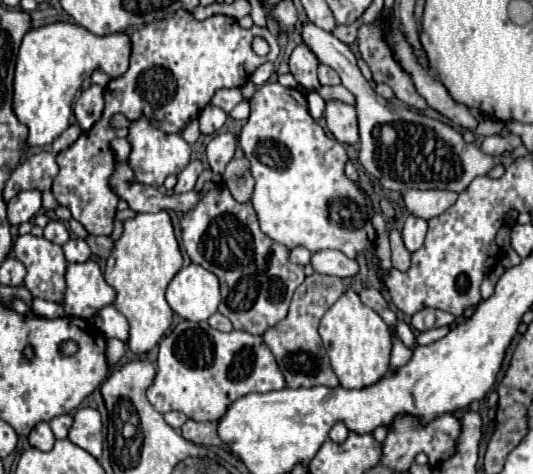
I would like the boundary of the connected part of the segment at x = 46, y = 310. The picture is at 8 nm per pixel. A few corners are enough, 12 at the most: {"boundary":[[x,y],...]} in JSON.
{"boundary":[[33,301],[33,311],[39,317],[63,317],[63,307],[49,301]]}

